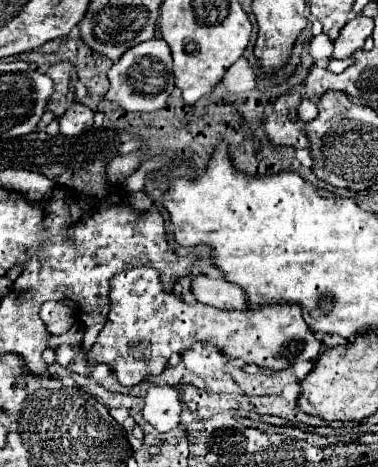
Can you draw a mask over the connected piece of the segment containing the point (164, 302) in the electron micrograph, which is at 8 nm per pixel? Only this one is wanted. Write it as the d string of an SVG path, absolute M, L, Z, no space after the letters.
M134 267L114 275L110 279L110 303L112 309L108 321L102 327L96 345L92 345L86 359L92 363L108 363L122 385L136 385L148 375L160 375L168 365L170 355L188 351L194 341L210 341L214 347L218 347L232 359L244 359L246 363L272 367L274 371L288 369L296 361L314 361L322 351L322 343L304 323L298 305L270 305L260 309L252 307L248 311L220 311L202 303L188 305L174 293L166 293L162 289L160 273L152 267Z

